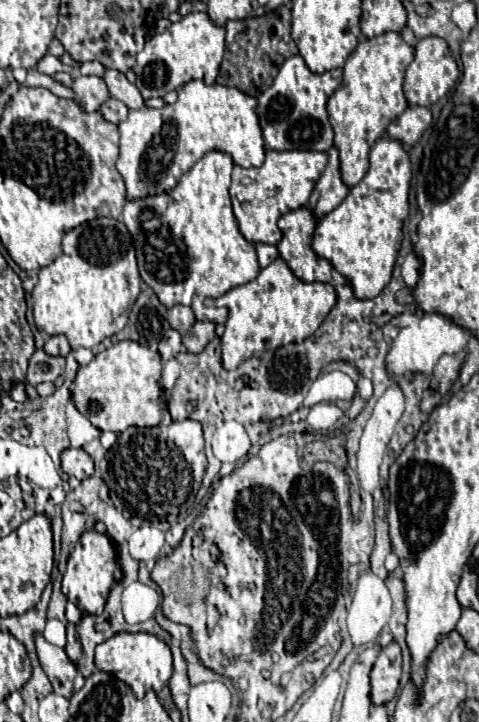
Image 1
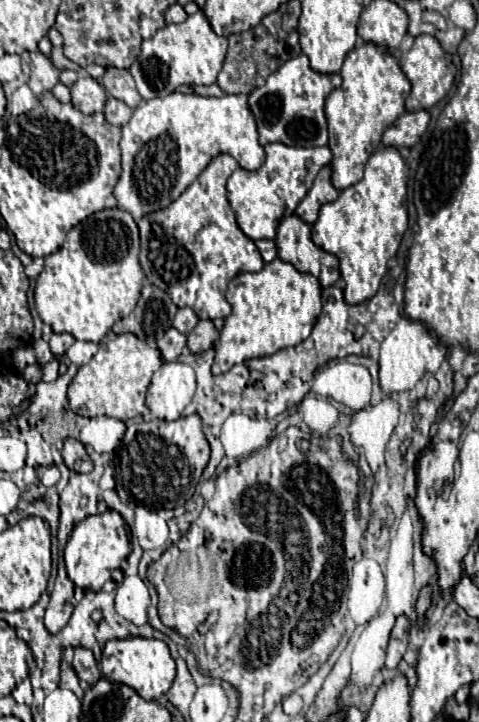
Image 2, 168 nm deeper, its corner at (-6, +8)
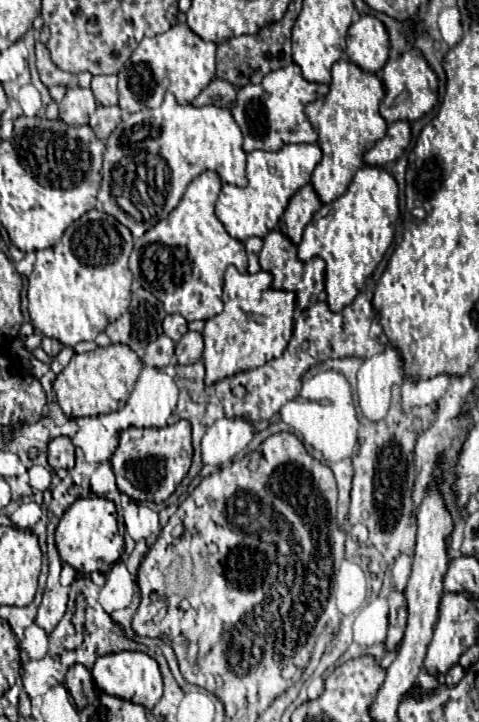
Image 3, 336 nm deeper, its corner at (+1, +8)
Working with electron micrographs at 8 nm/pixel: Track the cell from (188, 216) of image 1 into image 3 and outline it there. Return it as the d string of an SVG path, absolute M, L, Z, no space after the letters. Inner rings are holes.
M204 172L198 178L190 182L186 188L186 194L182 202L170 212L166 220L160 220L154 228L150 228L140 240L134 242L132 254L130 254L130 272L134 274L134 280L142 284L148 292L152 292L162 304L168 314L180 314L186 322L192 320L208 320L222 312L222 282L224 282L224 270L234 264L238 272L246 272L246 252L244 244L236 238L232 238L222 222L214 214L214 204L220 194L220 178L216 172Z

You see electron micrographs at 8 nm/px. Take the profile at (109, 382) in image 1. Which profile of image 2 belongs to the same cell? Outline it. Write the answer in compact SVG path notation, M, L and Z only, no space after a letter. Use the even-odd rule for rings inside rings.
M119 334L115 340L109 340L99 346L99 352L83 364L73 382L69 384L69 404L71 410L79 416L111 416L117 420L131 420L145 416L149 410L145 406L147 388L151 376L161 368L163 358L157 348L151 348L147 342L131 334Z

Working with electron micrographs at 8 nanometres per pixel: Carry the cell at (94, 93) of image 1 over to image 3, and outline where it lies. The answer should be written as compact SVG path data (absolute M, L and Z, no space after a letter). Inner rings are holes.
M70 88L60 102L60 120L68 126L88 124L88 116L96 110L96 100L90 90Z

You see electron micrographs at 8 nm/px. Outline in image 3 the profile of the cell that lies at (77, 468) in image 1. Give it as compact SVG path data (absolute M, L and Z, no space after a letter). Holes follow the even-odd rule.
M60 436L54 438L48 446L48 464L52 466L52 470L60 470L60 468L74 468L74 444L70 438Z

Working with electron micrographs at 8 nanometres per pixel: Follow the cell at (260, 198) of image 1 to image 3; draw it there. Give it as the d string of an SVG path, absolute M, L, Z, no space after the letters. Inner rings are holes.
M292 144L284 146L278 152L254 150L246 160L246 188L236 188L230 184L222 186L222 192L216 202L216 216L224 224L226 232L240 242L250 236L264 238L268 232L276 230L280 216L284 214L288 200L294 192L310 182L310 174L322 158L322 150L316 144Z

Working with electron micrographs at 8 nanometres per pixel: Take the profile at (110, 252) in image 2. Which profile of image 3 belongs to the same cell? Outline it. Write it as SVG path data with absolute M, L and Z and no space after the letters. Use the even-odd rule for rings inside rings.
M90 210L72 222L52 248L36 252L34 270L28 276L28 312L32 326L48 338L64 346L76 346L82 340L96 340L96 336L116 318L120 318L130 304L132 272L128 270L128 256L132 252L132 234L116 218L102 210Z

